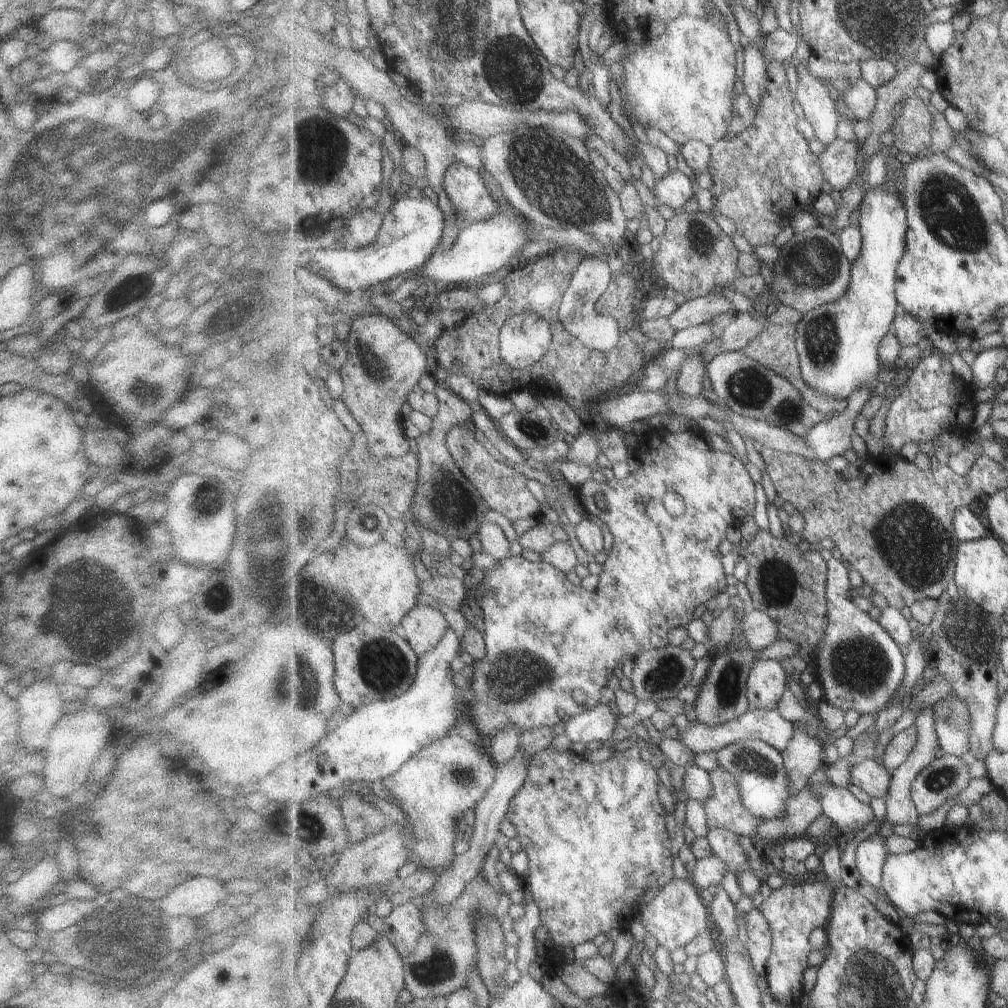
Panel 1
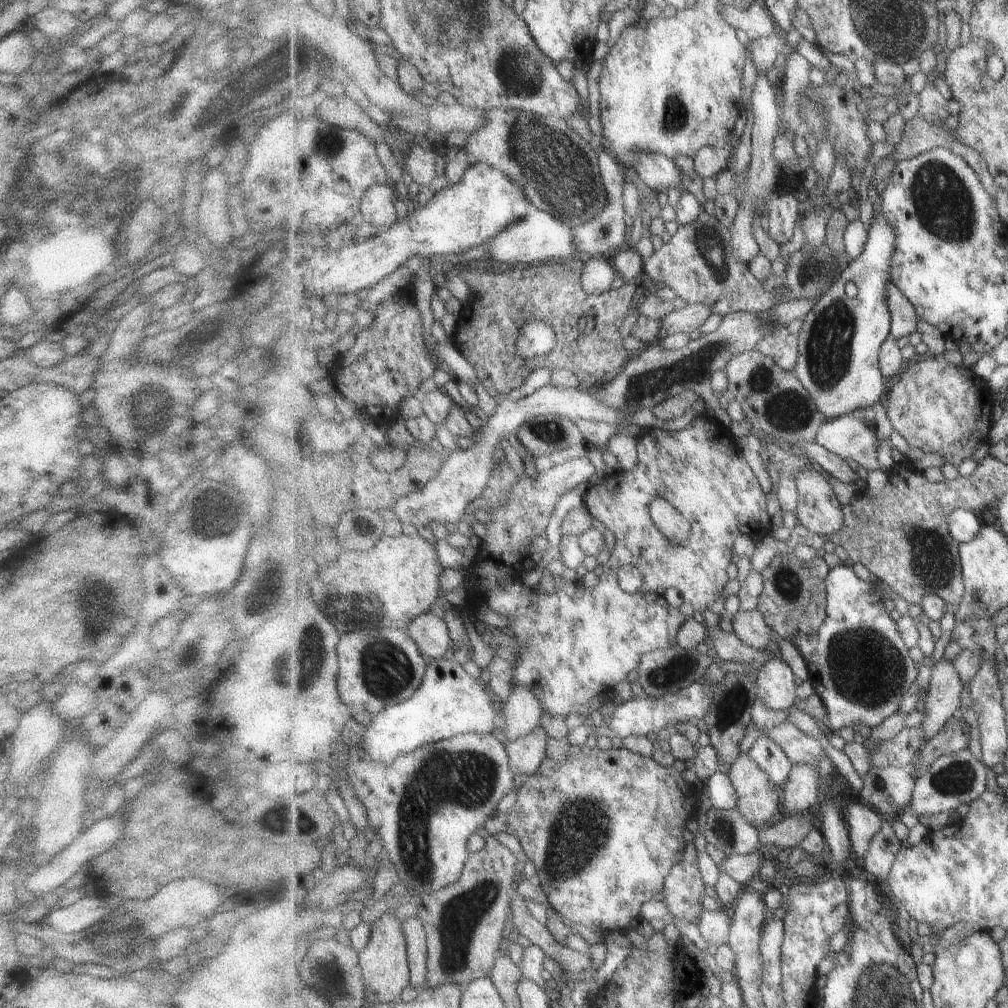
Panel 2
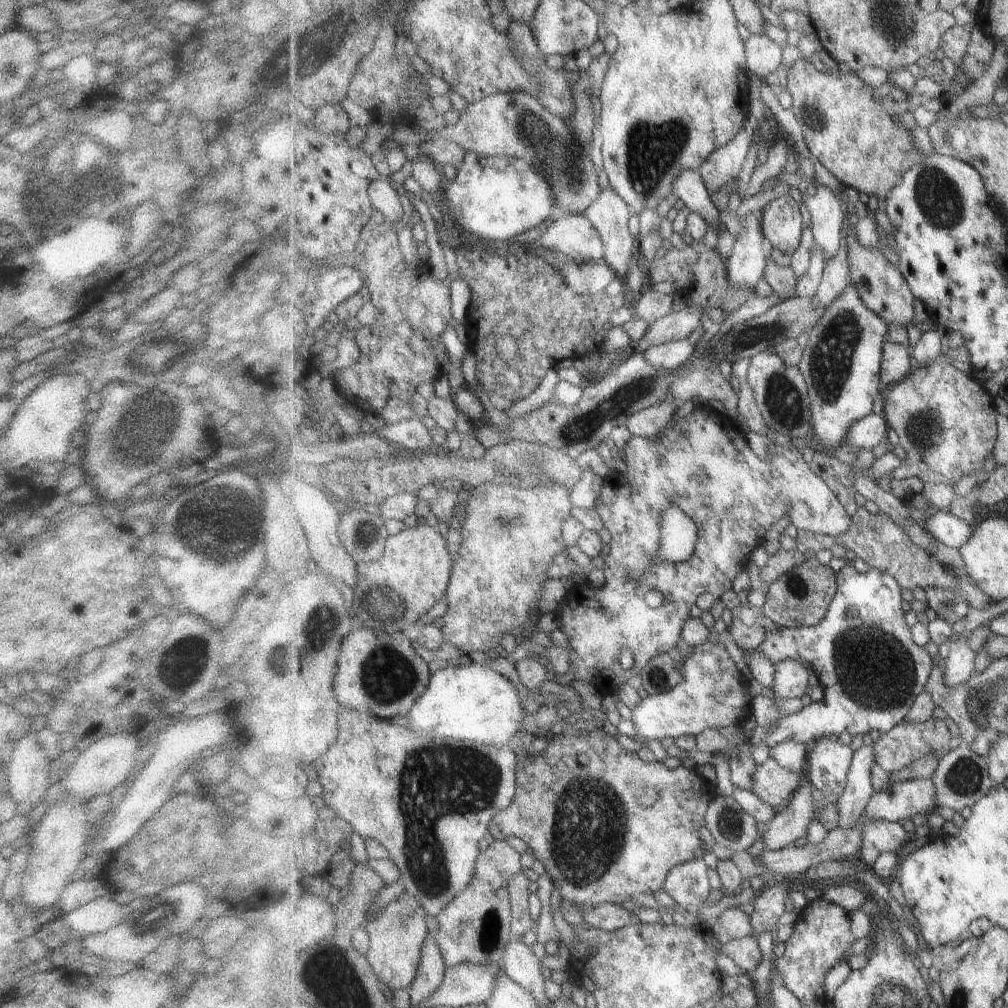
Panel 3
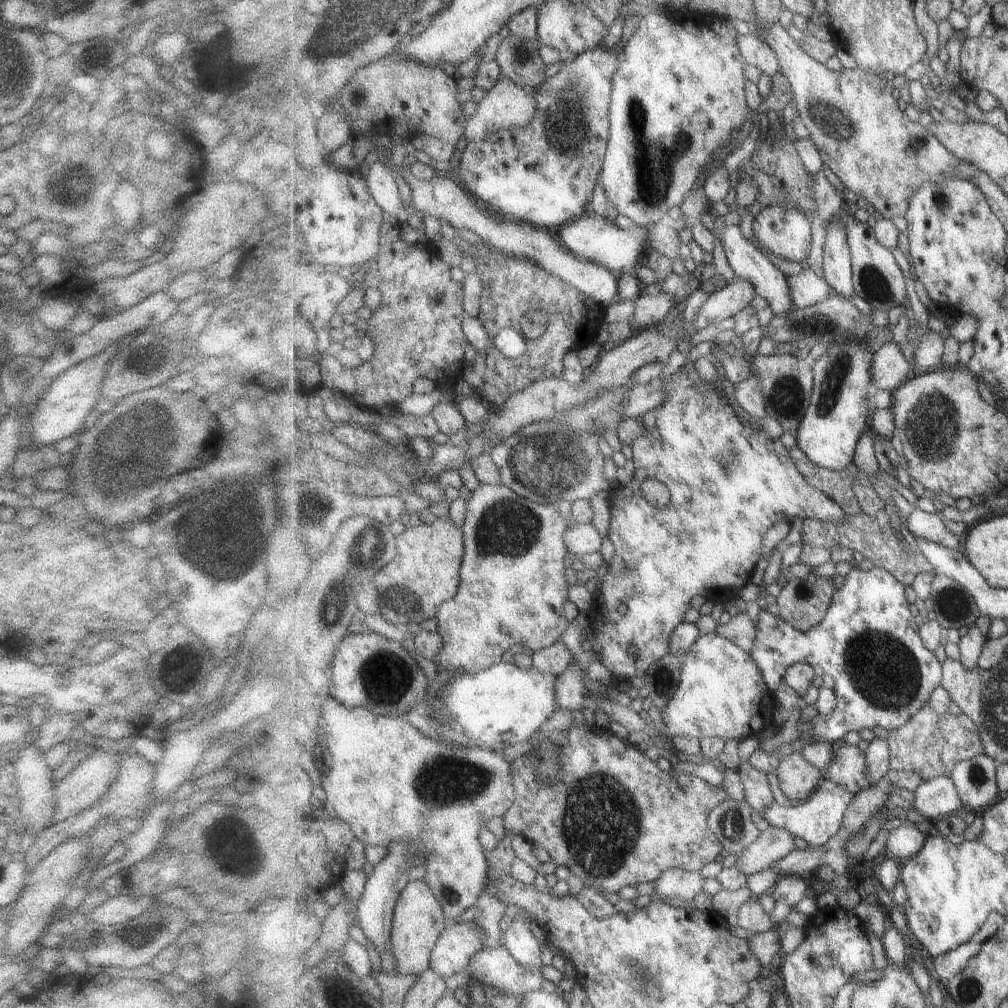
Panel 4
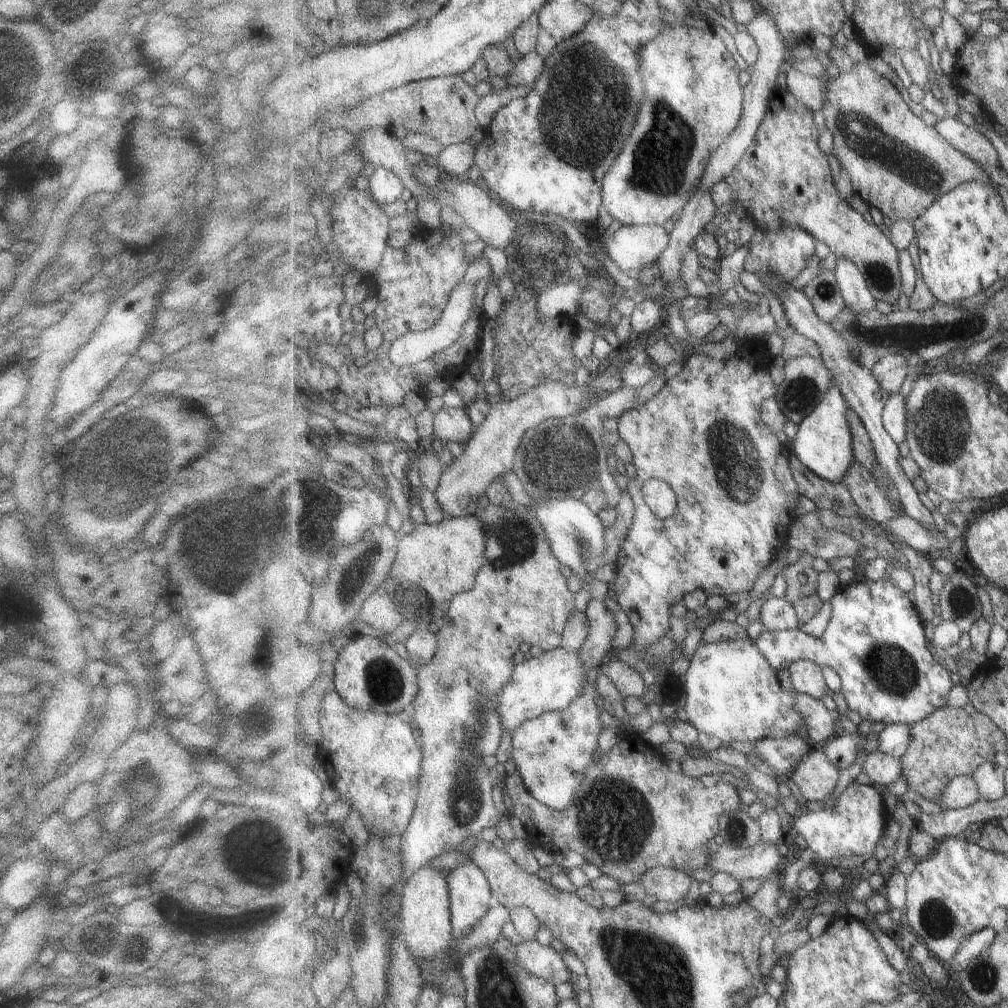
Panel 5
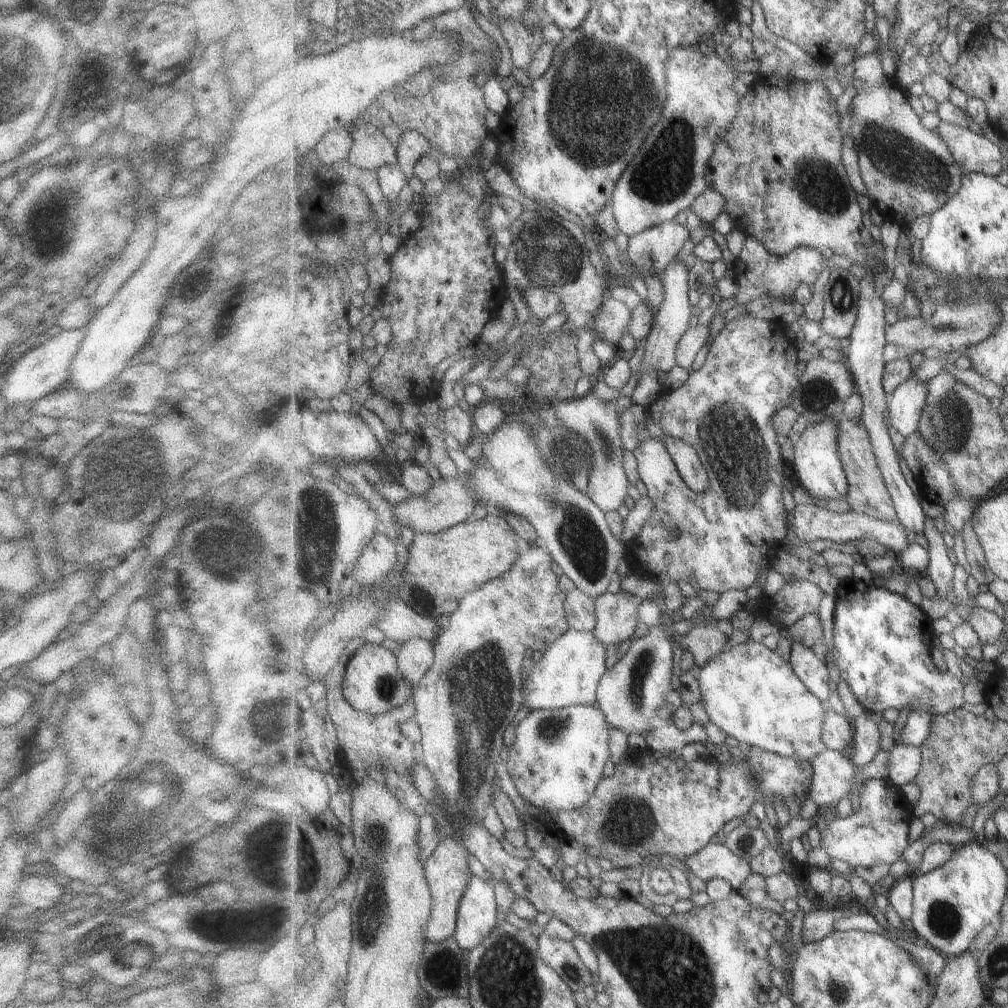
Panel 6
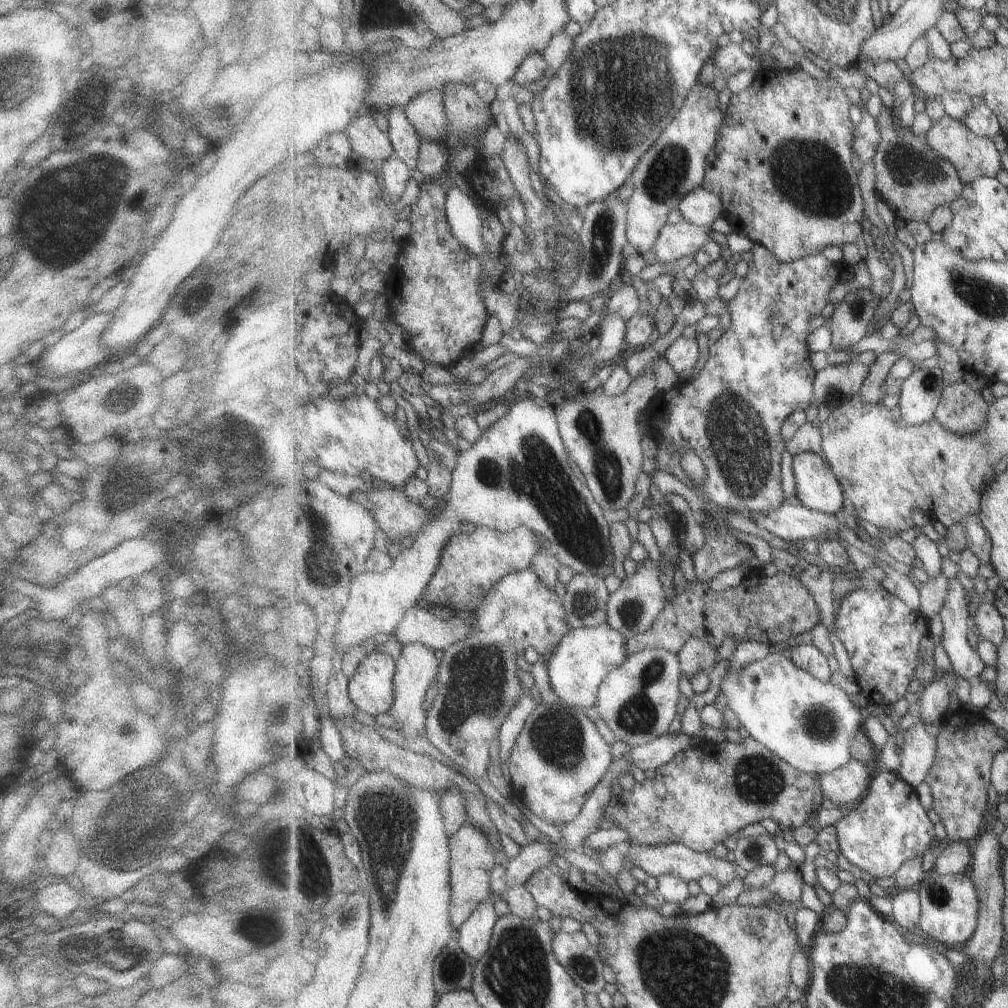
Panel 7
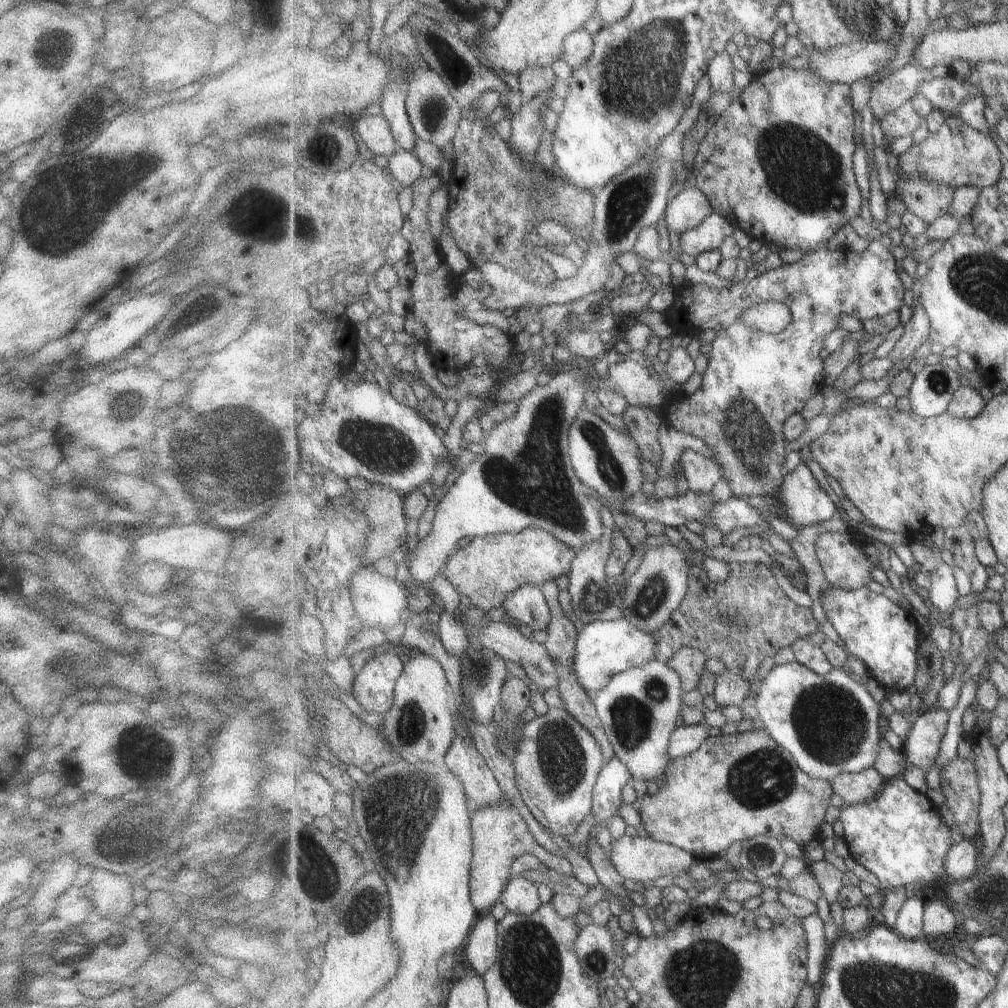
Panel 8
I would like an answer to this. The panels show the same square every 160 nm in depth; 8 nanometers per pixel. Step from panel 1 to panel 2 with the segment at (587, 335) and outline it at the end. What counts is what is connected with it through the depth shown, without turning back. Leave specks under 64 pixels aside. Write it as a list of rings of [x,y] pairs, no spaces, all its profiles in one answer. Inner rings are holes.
[[[591,257],[582,263],[579,281],[581,288],[590,295],[600,295],[611,289],[618,272],[605,257]]]

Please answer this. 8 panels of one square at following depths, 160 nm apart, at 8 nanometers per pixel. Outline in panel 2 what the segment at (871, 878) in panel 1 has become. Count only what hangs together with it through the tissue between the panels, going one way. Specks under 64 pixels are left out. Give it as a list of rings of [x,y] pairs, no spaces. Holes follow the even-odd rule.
[[[885,818],[885,824],[872,840],[869,852],[863,858],[864,868],[875,876],[884,879],[891,872],[901,848],[901,841],[893,832],[891,818]]]

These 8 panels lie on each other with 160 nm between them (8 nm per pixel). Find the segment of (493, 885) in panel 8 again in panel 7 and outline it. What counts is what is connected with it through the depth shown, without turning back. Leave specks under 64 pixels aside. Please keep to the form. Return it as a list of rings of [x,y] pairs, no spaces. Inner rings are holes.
[[[465,823],[457,833],[451,835],[450,849],[452,864],[450,878],[452,881],[452,912],[450,913],[452,926],[458,930],[493,893],[491,891],[491,870],[495,868],[496,850],[486,833],[473,824]]]

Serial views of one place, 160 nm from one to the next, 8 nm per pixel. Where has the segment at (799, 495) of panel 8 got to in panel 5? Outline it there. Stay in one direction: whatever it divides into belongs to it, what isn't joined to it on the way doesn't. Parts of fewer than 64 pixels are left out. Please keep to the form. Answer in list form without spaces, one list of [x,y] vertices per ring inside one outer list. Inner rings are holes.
[[[834,380],[832,387],[829,388],[817,408],[805,420],[800,422],[792,442],[793,452],[801,459],[801,462],[809,470],[832,483],[843,482],[845,476],[848,475],[848,470],[855,462],[848,410],[847,401]]]

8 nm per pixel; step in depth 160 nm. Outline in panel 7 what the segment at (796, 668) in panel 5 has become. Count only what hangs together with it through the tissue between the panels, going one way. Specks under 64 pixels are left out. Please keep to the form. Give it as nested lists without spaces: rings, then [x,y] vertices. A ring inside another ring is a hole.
[[[800,644],[790,650],[793,663],[821,682],[829,682],[833,672],[828,657],[813,644]]]

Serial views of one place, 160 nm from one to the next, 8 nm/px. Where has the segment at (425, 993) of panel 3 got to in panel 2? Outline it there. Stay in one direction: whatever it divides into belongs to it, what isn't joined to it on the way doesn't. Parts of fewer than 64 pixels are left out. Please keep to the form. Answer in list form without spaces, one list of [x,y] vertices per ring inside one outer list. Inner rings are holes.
[[[420,917],[405,918],[402,927],[408,940],[412,985],[420,992],[428,987],[428,936]]]

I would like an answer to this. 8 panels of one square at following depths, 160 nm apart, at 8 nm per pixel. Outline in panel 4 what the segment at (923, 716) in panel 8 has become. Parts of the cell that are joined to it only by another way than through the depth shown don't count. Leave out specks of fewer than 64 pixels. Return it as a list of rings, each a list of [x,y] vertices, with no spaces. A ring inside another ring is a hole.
[[[839,743],[836,747],[836,757],[825,771],[825,778],[833,781],[849,792],[856,794],[870,787],[866,779],[866,754],[857,748],[857,745]]]

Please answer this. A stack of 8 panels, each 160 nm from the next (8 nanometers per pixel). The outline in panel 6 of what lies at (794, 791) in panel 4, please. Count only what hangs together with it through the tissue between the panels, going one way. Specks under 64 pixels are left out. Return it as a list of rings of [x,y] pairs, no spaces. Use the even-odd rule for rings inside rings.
[[[827,749],[811,761],[813,776],[809,797],[824,809],[849,796],[856,787],[857,765],[844,752]]]

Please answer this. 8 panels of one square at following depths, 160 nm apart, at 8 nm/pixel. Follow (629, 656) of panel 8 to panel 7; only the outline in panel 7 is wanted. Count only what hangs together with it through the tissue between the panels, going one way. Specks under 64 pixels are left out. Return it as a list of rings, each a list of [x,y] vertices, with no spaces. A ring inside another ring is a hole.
[[[608,623],[597,627],[570,629],[548,657],[547,676],[558,700],[573,708],[591,708],[598,702],[598,692],[605,678],[628,660],[628,637]]]

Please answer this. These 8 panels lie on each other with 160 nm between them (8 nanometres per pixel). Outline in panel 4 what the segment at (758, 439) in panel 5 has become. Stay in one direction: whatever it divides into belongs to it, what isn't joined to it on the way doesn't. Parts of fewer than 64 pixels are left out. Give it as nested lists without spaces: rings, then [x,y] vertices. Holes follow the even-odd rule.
[[[685,367],[678,368],[670,378],[668,385],[666,386],[667,398],[663,404],[656,406],[653,410],[640,415],[638,418],[644,424],[645,432],[639,435],[631,446],[633,450],[633,462],[635,464],[635,470],[633,478],[626,486],[622,486],[617,483],[615,490],[613,490],[612,496],[612,519],[610,522],[610,529],[608,530],[608,538],[613,542],[615,546],[615,554],[607,566],[607,571],[602,573],[602,581],[599,595],[599,602],[603,602],[604,610],[607,612],[606,620],[593,626],[593,630],[596,630],[596,637],[594,638],[593,651],[597,653],[601,664],[603,664],[611,676],[615,678],[642,678],[649,668],[653,666],[660,658],[670,653],[670,640],[673,631],[685,622],[685,612],[689,610],[688,602],[691,602],[691,598],[695,598],[697,594],[705,596],[709,594],[709,598],[713,596],[713,600],[719,600],[721,598],[721,592],[731,593],[733,597],[737,597],[737,590],[743,588],[748,582],[751,572],[755,570],[757,562],[761,556],[761,550],[763,550],[763,540],[767,536],[767,532],[777,524],[777,522],[789,521],[789,518],[797,518],[801,516],[802,520],[805,519],[819,519],[820,521],[829,521],[838,523],[841,522],[848,514],[845,514],[837,501],[834,501],[827,493],[821,492],[821,489],[809,482],[808,478],[797,468],[796,462],[793,460],[791,448],[785,448],[785,444],[781,442],[779,438],[772,439],[763,431],[757,431],[752,429],[746,424],[743,424],[741,420],[735,414],[733,406],[731,406],[731,400],[727,401],[730,397],[730,385],[727,378],[718,376],[716,381],[704,381],[707,384],[707,388],[704,391],[699,391],[695,388],[695,380],[687,374]],[[721,384],[722,393],[716,392],[717,385]],[[647,478],[654,478],[664,482],[669,490],[673,494],[672,502],[669,507],[664,509],[658,509],[653,506],[643,495],[640,486]],[[623,568],[625,570],[623,570]],[[635,648],[636,654],[630,654],[629,650]]]

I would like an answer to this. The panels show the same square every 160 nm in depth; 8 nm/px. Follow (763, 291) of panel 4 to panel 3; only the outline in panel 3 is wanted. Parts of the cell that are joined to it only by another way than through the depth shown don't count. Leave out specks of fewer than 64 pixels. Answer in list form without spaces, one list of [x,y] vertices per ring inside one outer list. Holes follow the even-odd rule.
[[[698,169],[684,170],[675,179],[672,192],[691,211],[704,216],[710,225],[717,225],[718,231],[724,227],[719,223],[719,210],[717,210],[715,202],[711,200],[711,192]]]

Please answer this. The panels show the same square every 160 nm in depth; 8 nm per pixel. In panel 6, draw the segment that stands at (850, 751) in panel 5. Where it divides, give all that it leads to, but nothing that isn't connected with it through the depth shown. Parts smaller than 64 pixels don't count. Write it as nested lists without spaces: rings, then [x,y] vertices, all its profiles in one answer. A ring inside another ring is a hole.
[[[868,713],[861,714],[853,720],[854,741],[849,758],[857,765],[869,764],[881,752],[881,732]]]

